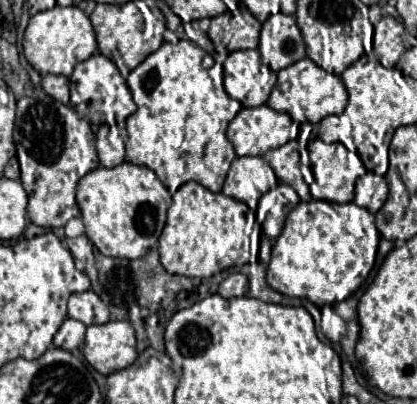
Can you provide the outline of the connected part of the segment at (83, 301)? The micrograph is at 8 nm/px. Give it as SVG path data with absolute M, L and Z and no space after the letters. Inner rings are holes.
M87 290L81 294L71 294L69 316L83 322L85 326L109 322L109 310L93 290Z

